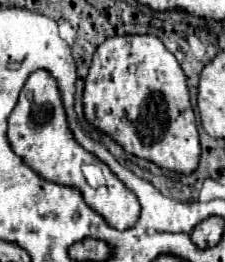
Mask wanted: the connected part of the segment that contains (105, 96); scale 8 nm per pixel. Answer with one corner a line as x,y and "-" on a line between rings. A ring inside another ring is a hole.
117,35
105,39
97,47
85,79
83,111
99,133
109,135
135,157
183,175
193,173
199,165
201,145
185,73
159,37

